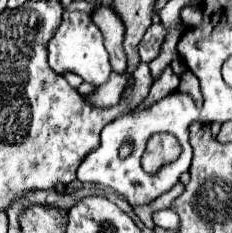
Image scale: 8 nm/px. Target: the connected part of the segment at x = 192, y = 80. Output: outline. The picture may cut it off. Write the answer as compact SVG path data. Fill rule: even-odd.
M186 72L180 80L180 86L178 86L180 92L186 92L190 94L198 108L202 108L203 105L203 96L200 92L200 84L198 84L198 78L192 74L192 72Z

